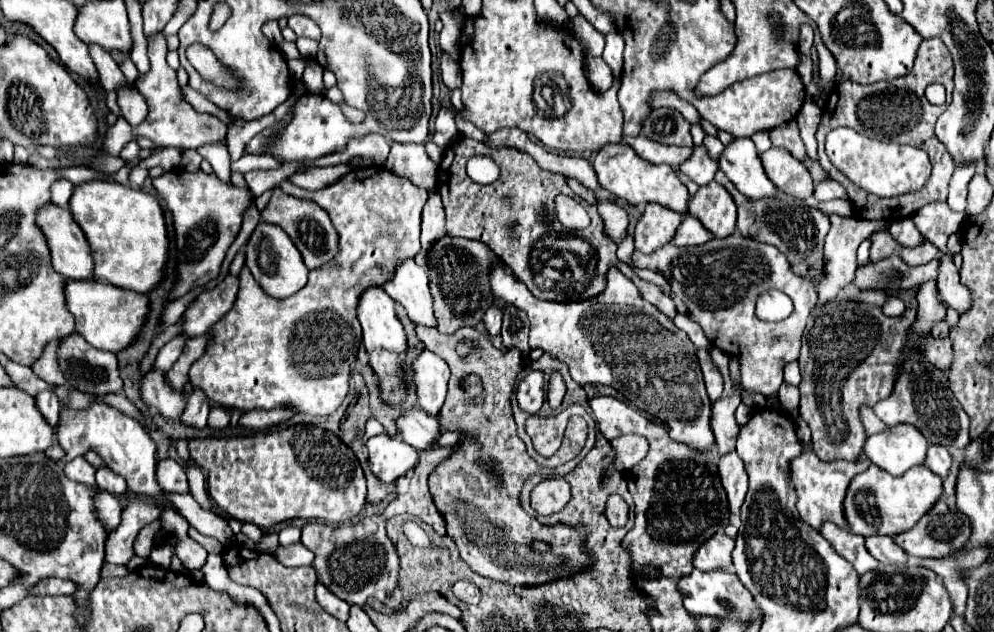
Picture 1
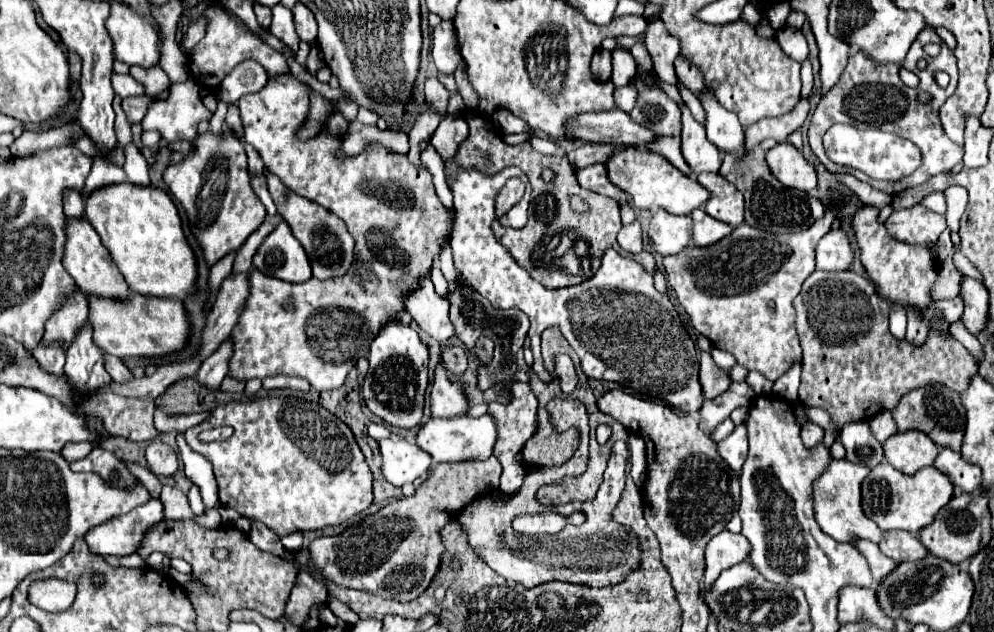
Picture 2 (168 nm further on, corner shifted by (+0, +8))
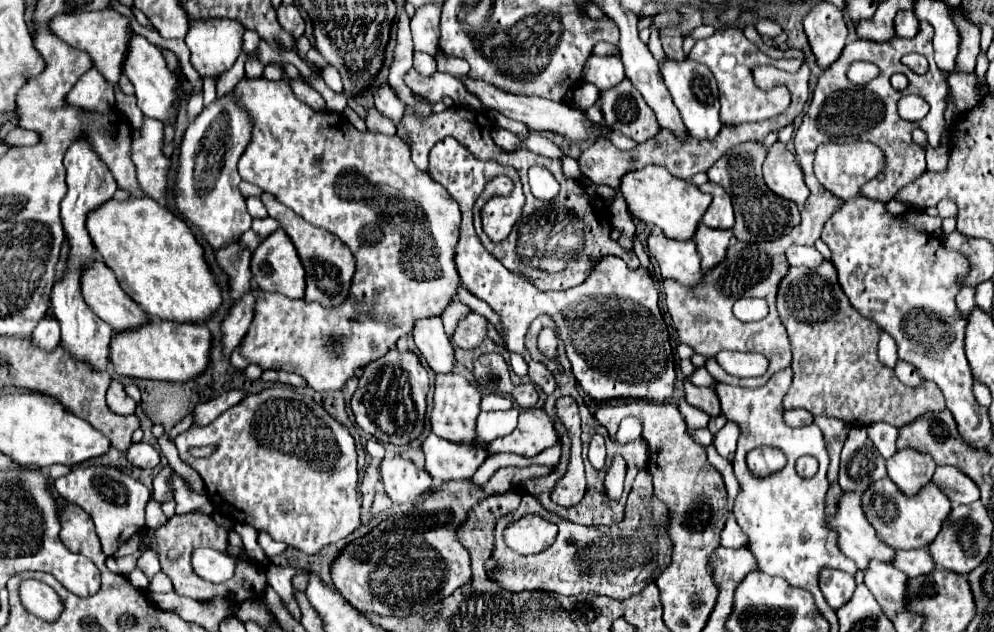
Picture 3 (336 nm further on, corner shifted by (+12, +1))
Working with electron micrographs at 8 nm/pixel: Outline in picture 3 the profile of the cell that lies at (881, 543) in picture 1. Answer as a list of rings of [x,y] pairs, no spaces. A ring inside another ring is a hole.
[[[927,548],[899,550],[897,552],[897,560],[893,560],[893,566],[895,568],[901,568],[909,578],[929,574],[929,572],[933,572],[937,568]]]

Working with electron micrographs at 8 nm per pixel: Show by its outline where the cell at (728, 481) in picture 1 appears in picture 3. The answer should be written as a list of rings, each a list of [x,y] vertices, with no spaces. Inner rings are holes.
[[[727,420],[727,424],[717,432],[713,444],[717,448],[717,452],[727,458],[727,460],[733,460],[733,454],[735,454],[735,446],[737,446],[737,438],[739,438],[741,430],[739,426],[733,422],[733,420]]]

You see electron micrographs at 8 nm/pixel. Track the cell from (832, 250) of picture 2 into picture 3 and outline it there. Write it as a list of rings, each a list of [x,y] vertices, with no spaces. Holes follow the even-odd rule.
[[[793,246],[787,250],[789,266],[807,266],[817,268],[823,262],[823,256],[813,246]]]

